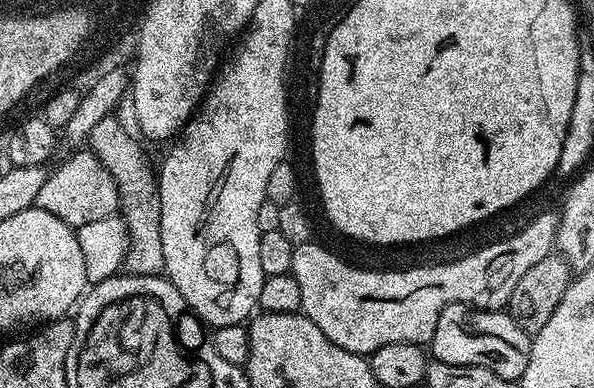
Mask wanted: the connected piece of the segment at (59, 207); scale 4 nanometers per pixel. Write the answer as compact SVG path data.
M79 149L54 172L51 171L36 197L34 206L57 216L71 228L114 216L120 208L116 182L102 161L91 149Z

